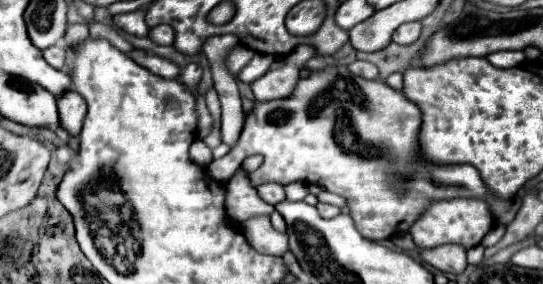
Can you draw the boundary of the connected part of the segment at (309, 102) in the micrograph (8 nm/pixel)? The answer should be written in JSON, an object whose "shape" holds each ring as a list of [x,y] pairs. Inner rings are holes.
{"shape":[[[326,66],[324,70],[312,70],[308,78],[300,80],[290,98],[256,102],[254,112],[246,118],[238,146],[213,160],[207,173],[216,181],[229,179],[244,158],[262,154],[264,164],[250,174],[252,186],[266,182],[282,186],[290,182],[322,184],[328,192],[348,200],[350,216],[358,232],[368,240],[390,238],[402,230],[404,222],[404,232],[408,232],[426,206],[436,200],[478,198],[490,206],[496,220],[512,220],[520,210],[520,198],[494,198],[474,166],[434,164],[420,156],[420,124],[422,112],[402,92],[380,80],[362,80],[350,74],[346,66]],[[394,178],[404,180],[400,188],[392,184]]]}

